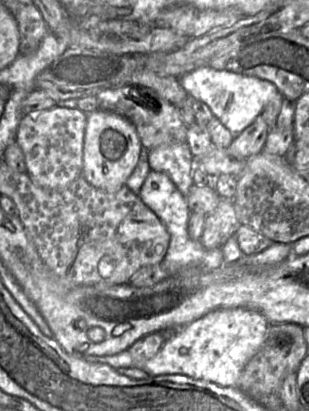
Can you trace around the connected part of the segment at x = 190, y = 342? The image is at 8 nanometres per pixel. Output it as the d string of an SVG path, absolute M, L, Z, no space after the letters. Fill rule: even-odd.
M216 309L173 331L161 349L148 360L134 362L128 350L114 355L89 355L83 359L90 363L107 364L114 369L137 367L149 376L182 374L221 386L236 386L245 365L262 346L269 326L264 315L257 310Z

